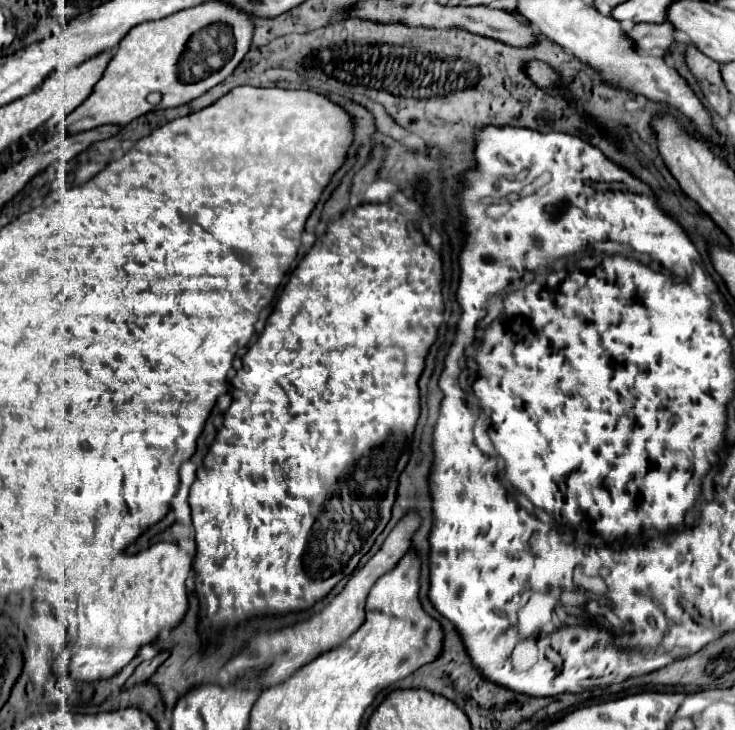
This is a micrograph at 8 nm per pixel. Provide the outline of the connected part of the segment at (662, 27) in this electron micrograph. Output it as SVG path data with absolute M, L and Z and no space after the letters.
M664 22L664 24L636 24L628 34L632 36L632 40L636 42L636 46L640 50L646 50L646 52L660 50L660 52L664 52L674 44L676 28L670 22Z

